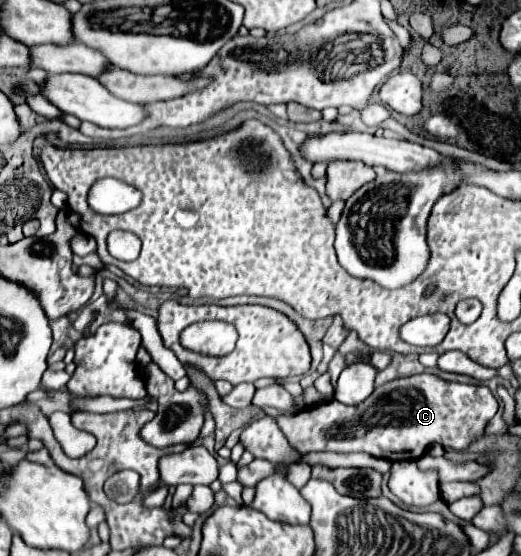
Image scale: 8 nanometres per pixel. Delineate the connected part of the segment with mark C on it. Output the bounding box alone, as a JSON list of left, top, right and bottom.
[277,375,497,462]

